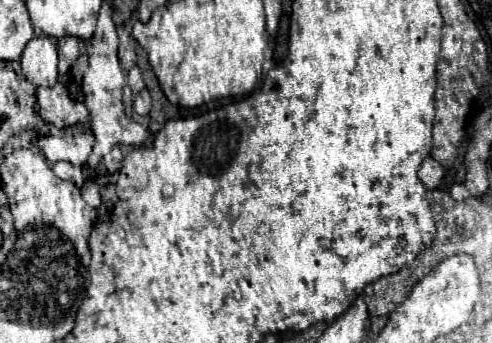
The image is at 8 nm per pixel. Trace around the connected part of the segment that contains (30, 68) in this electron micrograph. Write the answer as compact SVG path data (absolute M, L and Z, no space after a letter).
M33 37L21 57L21 73L33 87L53 87L57 83L57 40L51 37Z

